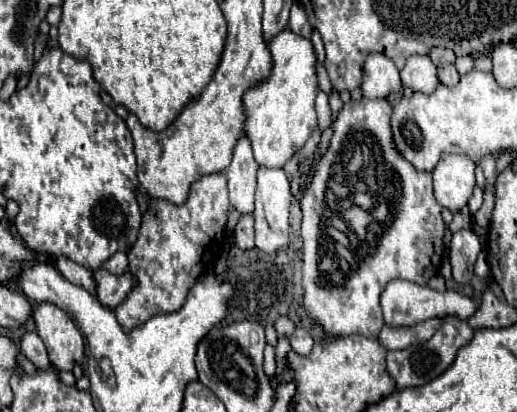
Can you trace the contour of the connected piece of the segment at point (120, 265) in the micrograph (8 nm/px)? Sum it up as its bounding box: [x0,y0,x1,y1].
[102,252,128,276]

